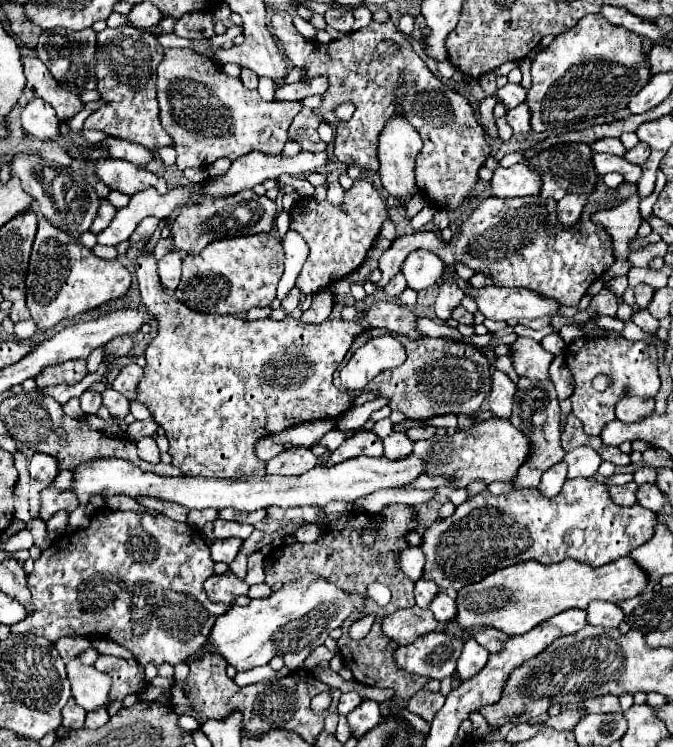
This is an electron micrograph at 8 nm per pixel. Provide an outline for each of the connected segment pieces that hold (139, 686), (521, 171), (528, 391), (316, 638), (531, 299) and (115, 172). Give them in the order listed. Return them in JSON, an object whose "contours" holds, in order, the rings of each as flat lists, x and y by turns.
{"contours":[[[101,655,101,657,97,659,95,667,97,667,99,671,107,673,107,675,113,679,113,687,111,687,113,701,125,699,125,697,131,695,131,693,139,695,139,693,147,687,143,669,141,669,141,665,135,663,133,659,127,661,127,659,119,659,119,657]],[[525,163,513,165,509,169,497,167,491,179,491,189,495,197,525,197,541,193,541,177,537,171,527,167]],[[519,377,517,393,515,393,513,399,515,399,513,401,513,415,511,415,509,421,519,431,527,433,527,437,531,439,531,457,523,465,523,469,519,471,513,487,537,487,543,471,547,471,547,467,553,467,555,463,563,461,563,457,565,457,565,451,559,445,561,411,559,411,557,393,555,393,555,387,553,387,551,379,533,381,533,379,527,379,527,377]],[[309,573,301,579,285,583,279,591,265,599,251,599,247,607,231,607,217,619,207,645,215,647,215,651,221,653,237,671,267,665,275,655,281,655,291,671,299,671,303,669,305,657,315,647,323,645,329,633,341,627,353,611,361,611,363,607,363,595,347,593,323,577]],[[465,285,465,295,469,295,477,305,479,311,493,321,523,321,523,319,537,319,557,315,557,301,551,301,547,297,537,297,537,293,531,293,523,287,471,287]],[[123,159,99,161,99,165,95,165,95,173,111,189,127,193,127,195,145,191,149,187,155,187,159,193,167,193,167,185,163,177,157,177,147,169,139,169]]]}

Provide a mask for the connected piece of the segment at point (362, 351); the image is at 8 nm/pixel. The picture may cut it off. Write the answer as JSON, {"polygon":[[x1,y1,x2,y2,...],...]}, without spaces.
{"polygon":[[385,335,369,339,341,369,341,383,347,383,347,389,363,389,373,377,403,365,403,361,405,349,395,337]]}

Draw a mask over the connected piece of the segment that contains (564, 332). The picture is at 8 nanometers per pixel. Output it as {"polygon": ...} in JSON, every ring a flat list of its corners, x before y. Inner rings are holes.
{"polygon":[[565,325,559,330,559,336,567,344,573,343,573,341,584,335,584,331,575,325]]}

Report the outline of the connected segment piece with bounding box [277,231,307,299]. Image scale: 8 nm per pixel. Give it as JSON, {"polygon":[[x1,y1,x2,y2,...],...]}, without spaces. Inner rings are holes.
{"polygon":[[287,231,283,237,283,249,285,249,285,273,277,287,277,299,285,299,285,295,295,287,297,275,301,273,301,267,307,259,307,243,297,231]]}

